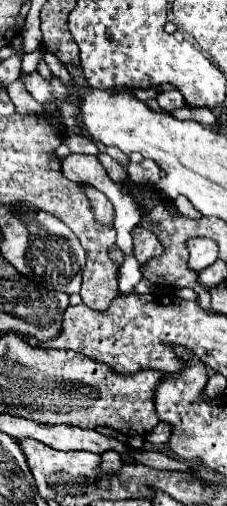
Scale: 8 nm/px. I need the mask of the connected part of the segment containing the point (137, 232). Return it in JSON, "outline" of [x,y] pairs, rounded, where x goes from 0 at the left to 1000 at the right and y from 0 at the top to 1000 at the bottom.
{"outline":[[[617,445],[581,453],[581,476],[590,476],[590,508],[617,520],[617,536],[643,532],[643,520],[661,512],[705,508],[722,500],[722,488],[696,476],[696,468]]]}

